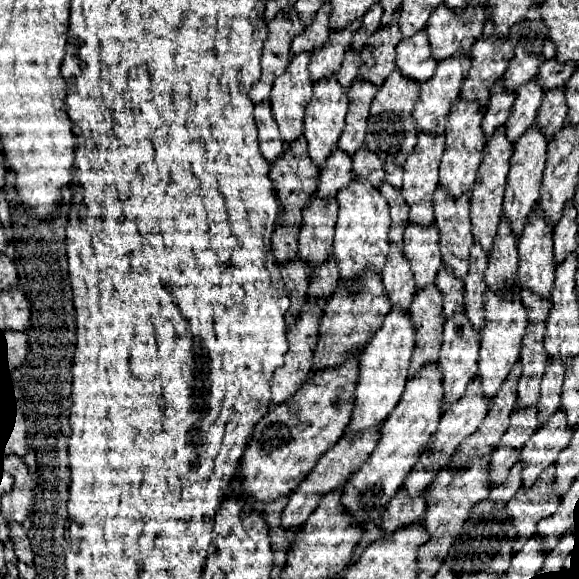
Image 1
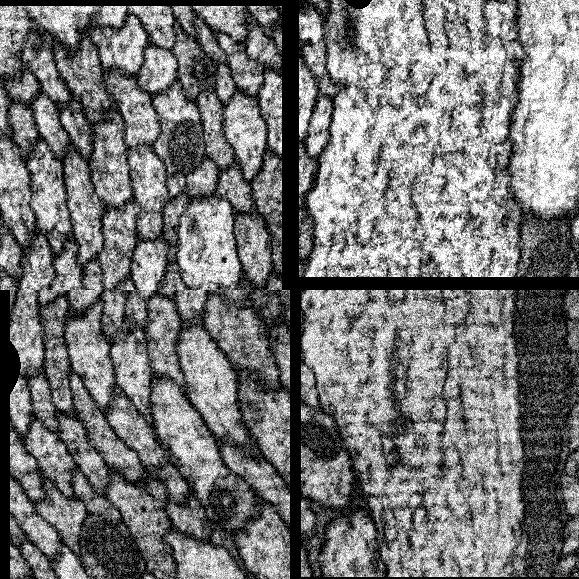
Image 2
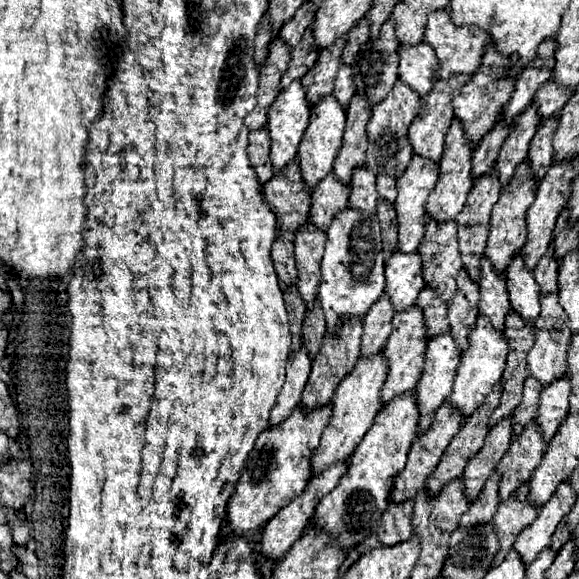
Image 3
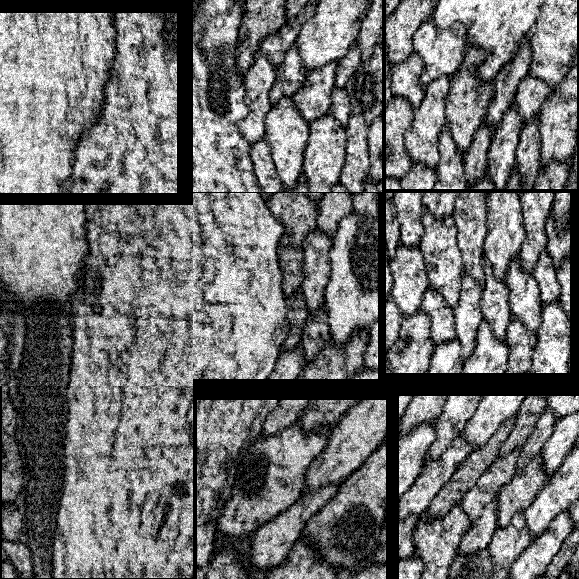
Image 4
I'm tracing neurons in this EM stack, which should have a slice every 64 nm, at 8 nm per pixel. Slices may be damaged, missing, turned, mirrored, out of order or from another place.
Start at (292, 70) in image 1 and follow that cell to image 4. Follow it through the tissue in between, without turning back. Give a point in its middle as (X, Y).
(286, 135)

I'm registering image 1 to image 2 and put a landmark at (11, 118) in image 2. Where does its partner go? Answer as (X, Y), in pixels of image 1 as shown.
(559, 113)

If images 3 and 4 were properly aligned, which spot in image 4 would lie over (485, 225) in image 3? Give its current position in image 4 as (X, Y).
(481, 213)

